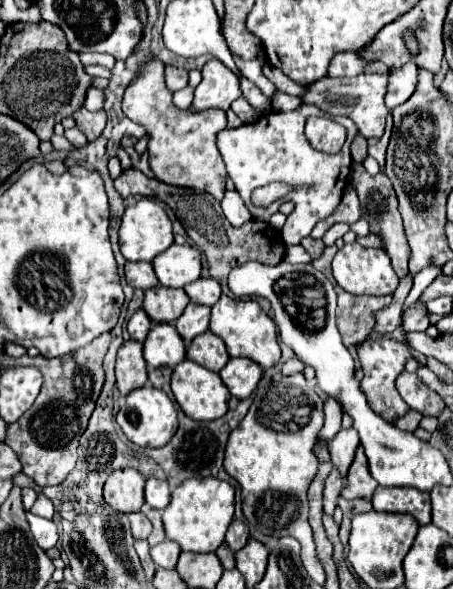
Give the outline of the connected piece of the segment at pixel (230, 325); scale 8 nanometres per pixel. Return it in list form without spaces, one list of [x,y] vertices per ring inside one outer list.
[[[220,296],[220,300],[212,306],[210,330],[222,338],[230,356],[244,356],[260,364],[262,368],[272,368],[280,360],[280,346],[276,340],[276,326],[272,318],[252,300],[236,302],[234,298]]]

